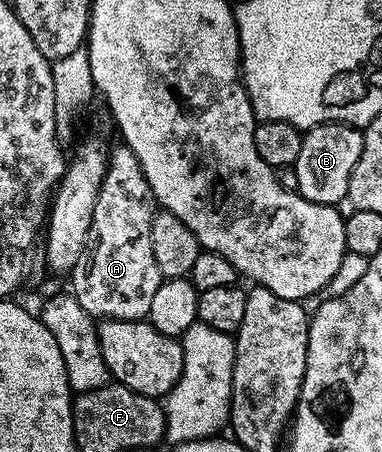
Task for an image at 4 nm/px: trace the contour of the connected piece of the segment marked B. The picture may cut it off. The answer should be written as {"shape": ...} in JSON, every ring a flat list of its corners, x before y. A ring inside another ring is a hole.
{"shape":[[323,122,303,131,302,149,298,151,295,169,298,174,298,192,306,200,323,206,343,203,350,188,350,172,362,156,363,129,346,122]]}

